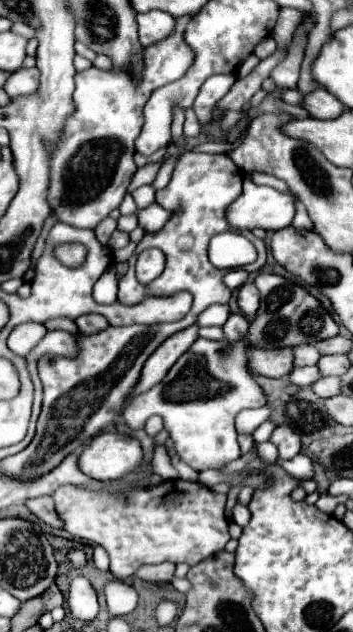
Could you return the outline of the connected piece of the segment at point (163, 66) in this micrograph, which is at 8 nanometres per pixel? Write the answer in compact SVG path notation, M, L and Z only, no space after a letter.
M179 18L175 32L169 38L145 48L141 78L123 68L109 72L89 68L75 76L75 112L67 118L51 160L49 204L61 222L75 228L95 228L121 204L137 170L133 162L133 142L145 122L143 106L155 88L181 78L193 62L193 50L183 40L187 22L189 18Z

